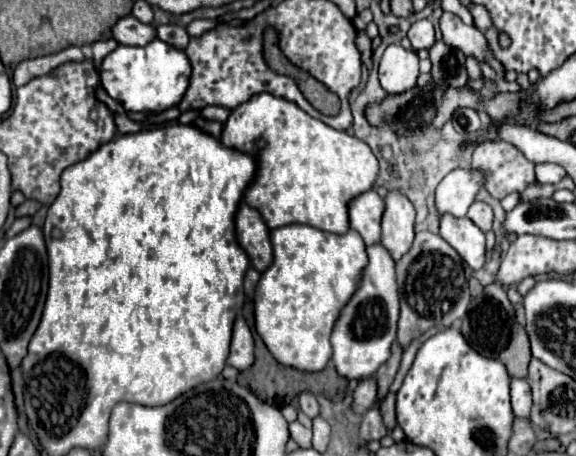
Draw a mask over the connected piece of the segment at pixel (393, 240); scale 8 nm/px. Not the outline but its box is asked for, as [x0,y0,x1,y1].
[382,189,414,261]

